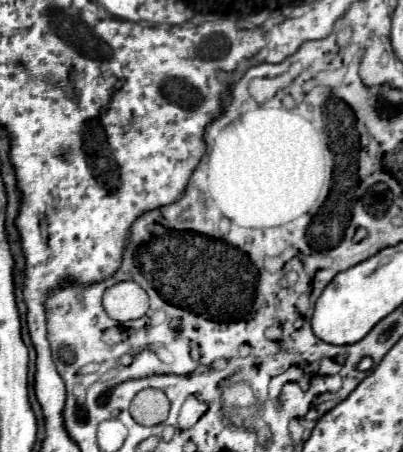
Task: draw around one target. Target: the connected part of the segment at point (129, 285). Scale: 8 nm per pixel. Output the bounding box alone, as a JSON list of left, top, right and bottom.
[104,281,148,321]

